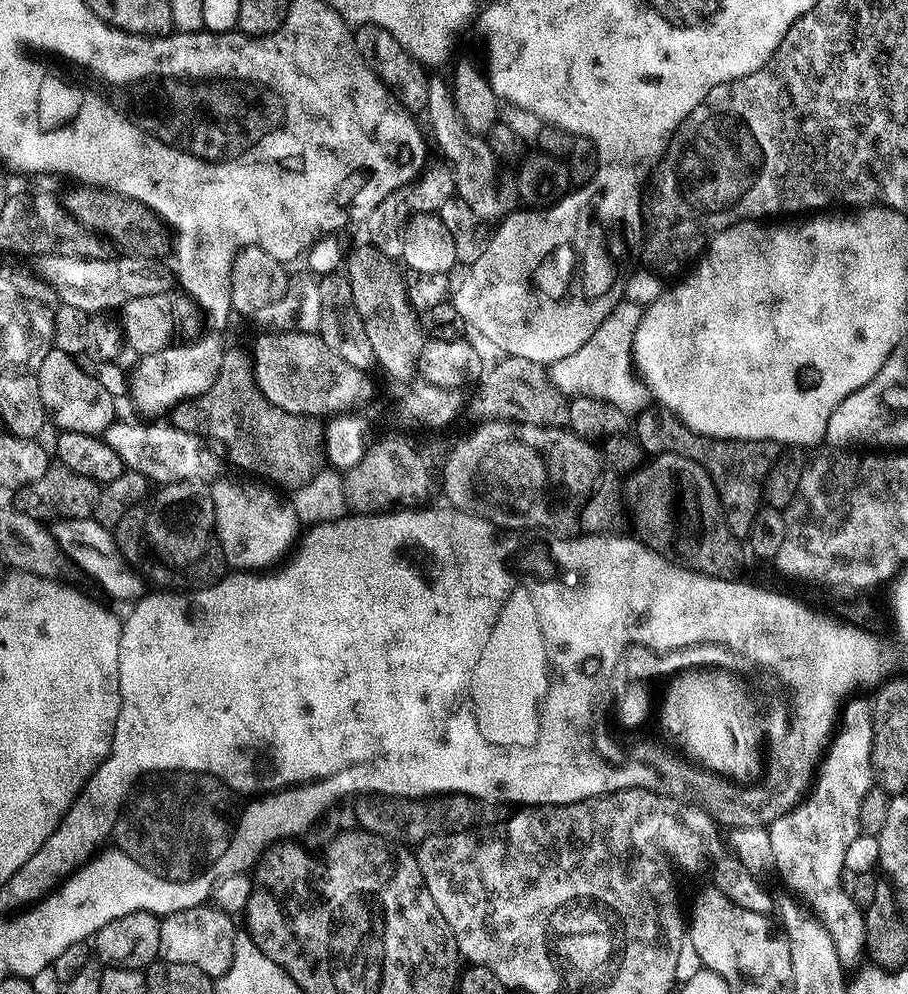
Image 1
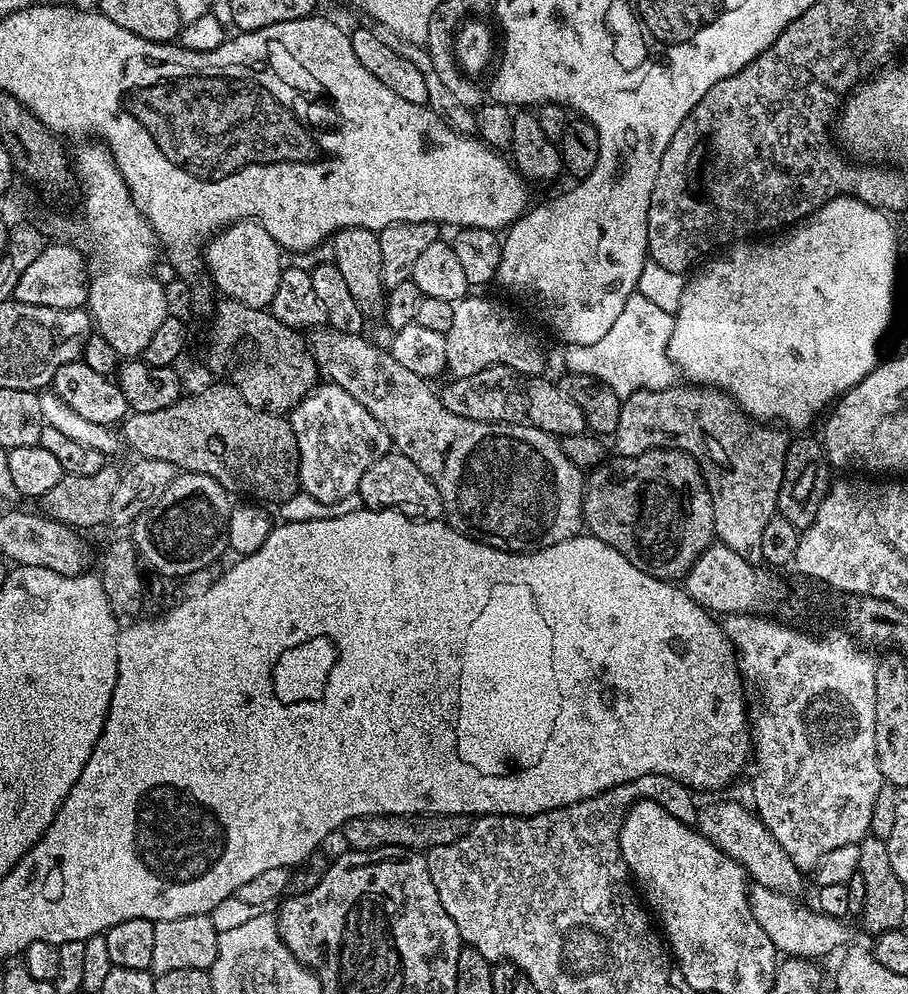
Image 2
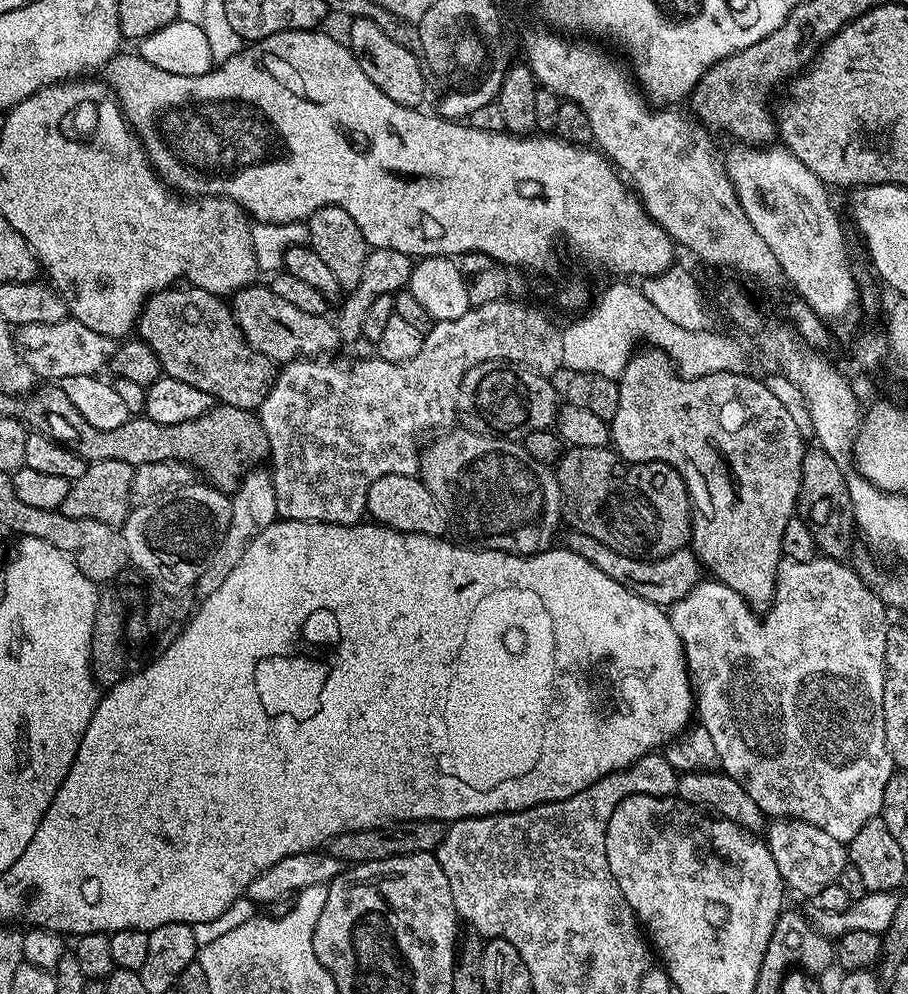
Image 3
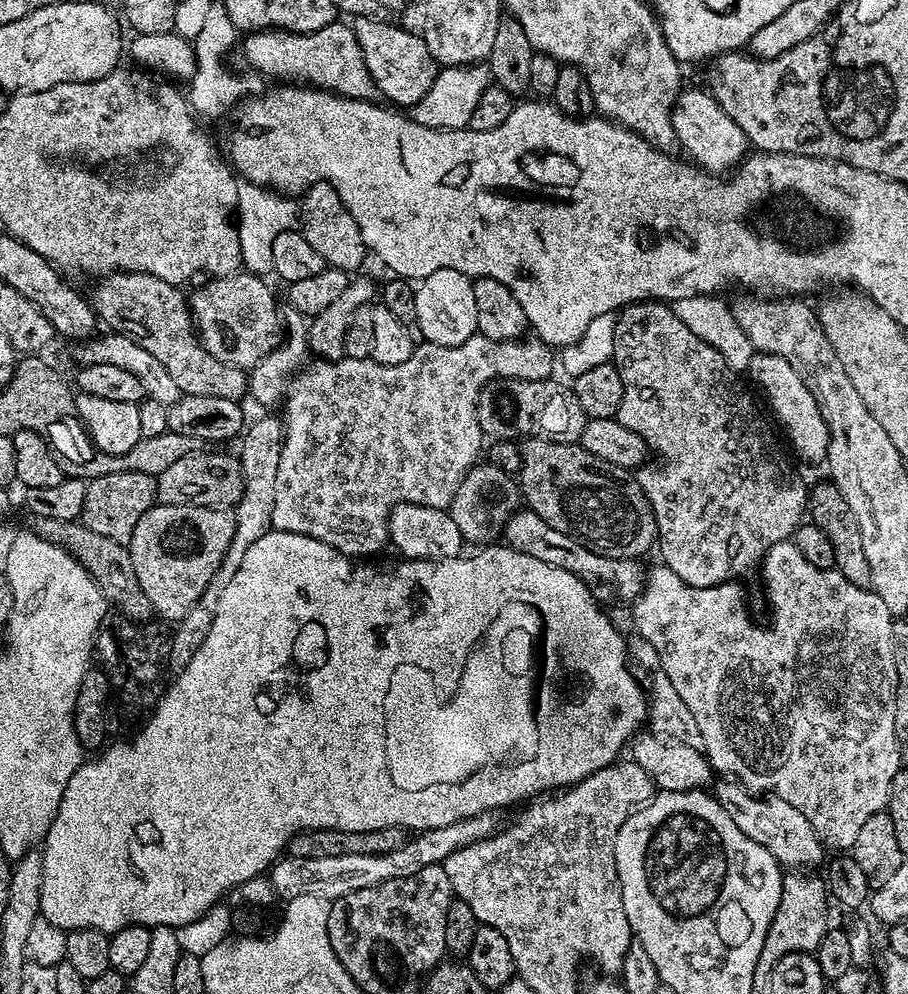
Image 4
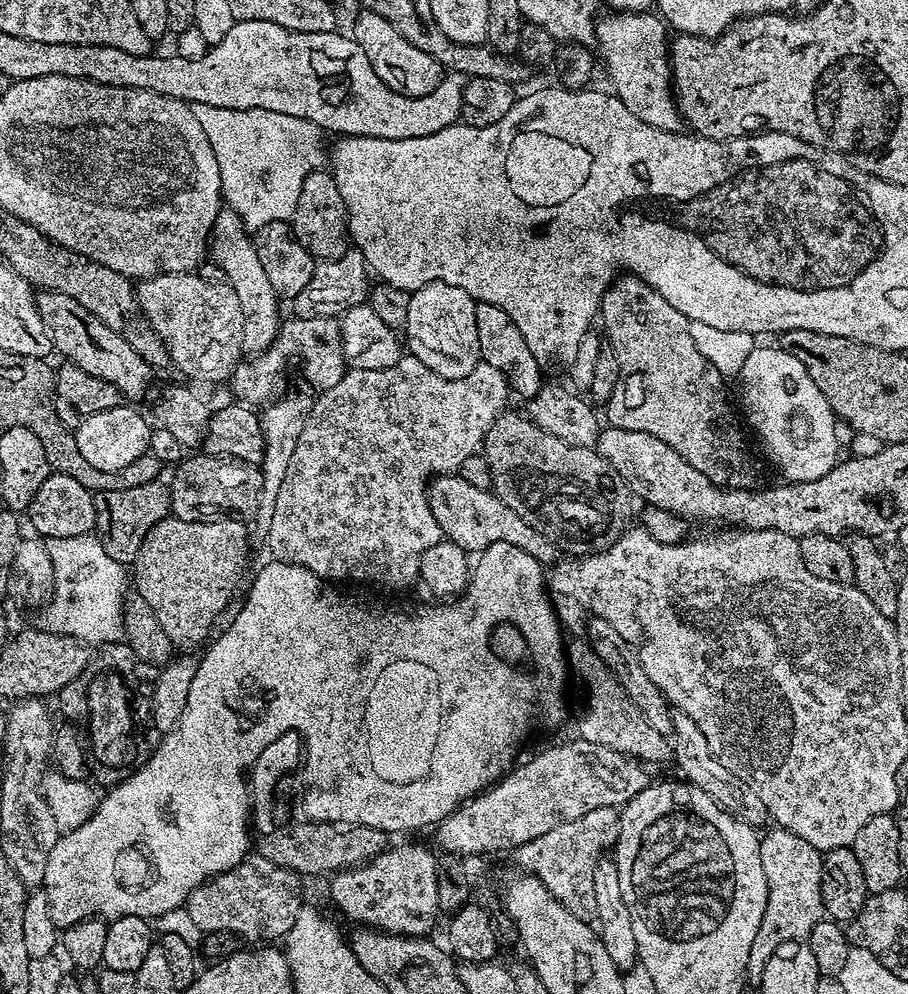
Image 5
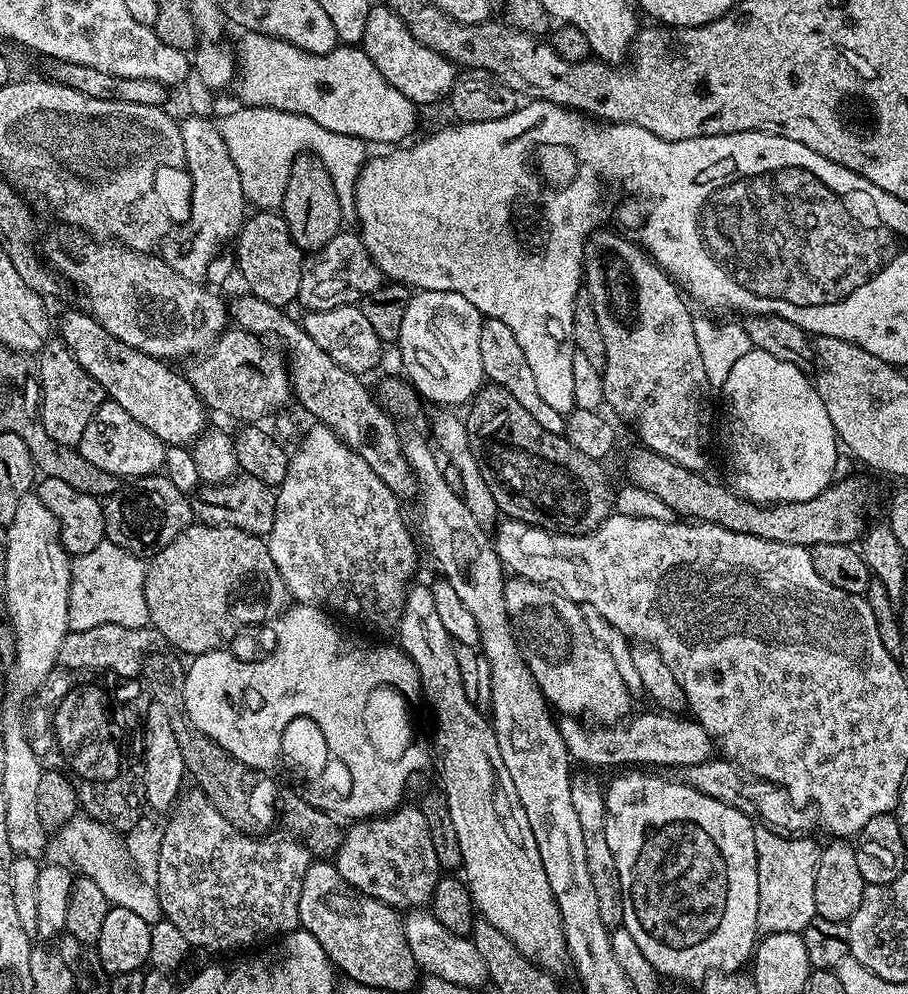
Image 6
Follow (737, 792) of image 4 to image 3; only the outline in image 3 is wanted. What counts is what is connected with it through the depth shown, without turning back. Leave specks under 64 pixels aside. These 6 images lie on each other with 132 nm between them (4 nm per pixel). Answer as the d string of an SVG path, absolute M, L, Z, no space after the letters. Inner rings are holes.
M791 818L773 819L766 828L766 843L771 850L779 876L785 885L802 896L816 896L839 881L847 864L847 847L841 840L831 837L826 830L807 820Z

